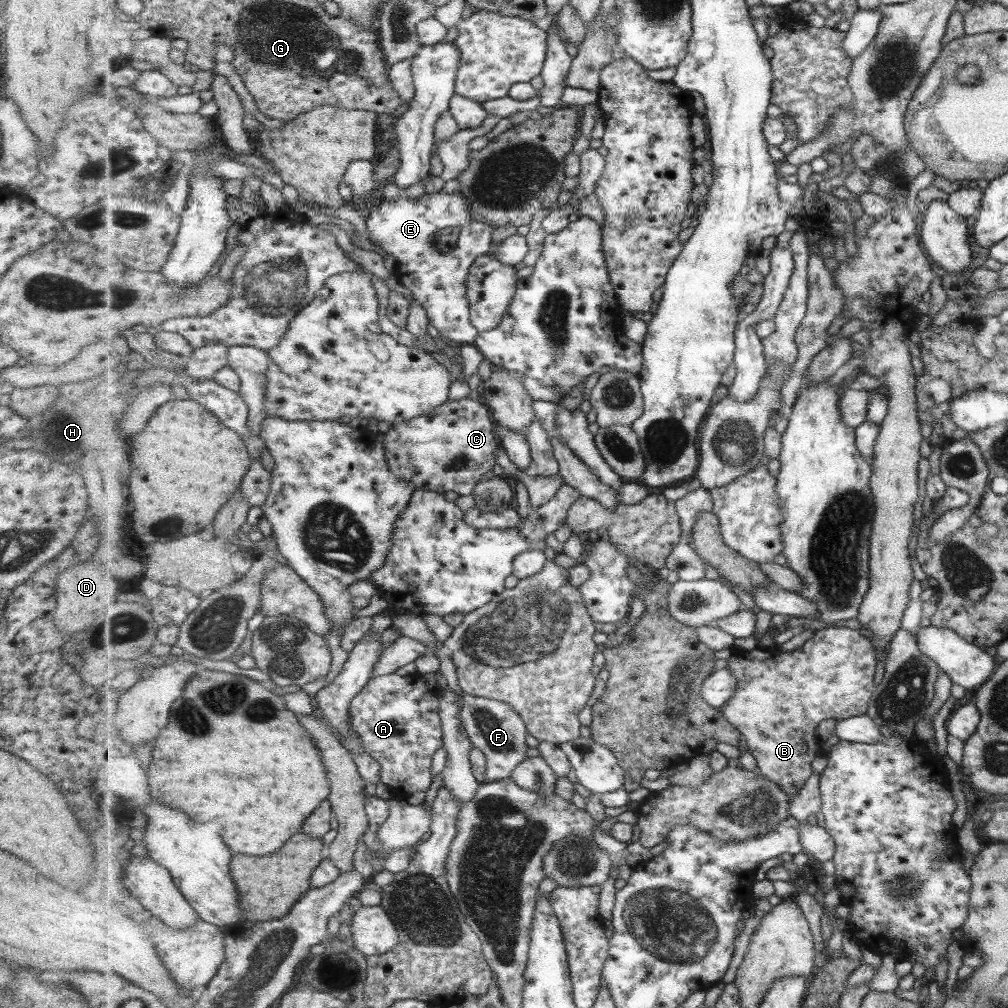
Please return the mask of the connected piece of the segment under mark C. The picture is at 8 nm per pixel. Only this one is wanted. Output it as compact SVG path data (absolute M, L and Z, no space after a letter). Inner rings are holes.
M465 397L464 399L456 401L447 401L445 404L442 404L441 407L435 407L431 412L424 415L425 416L419 416L413 420L407 420L407 422L401 424L396 423L391 426L392 429L389 429L383 434L384 447L386 448L386 457L389 461L390 471L401 480L411 481L417 489L423 488L442 494L453 491L460 495L473 495L475 487L481 482L481 480L483 480L483 476L485 476L487 472L491 472L493 466L498 463L498 457L495 456L495 452L498 452L498 449L501 447L501 441L499 441L496 427L497 423L493 420L492 411L482 399L475 401L471 400L469 397Z

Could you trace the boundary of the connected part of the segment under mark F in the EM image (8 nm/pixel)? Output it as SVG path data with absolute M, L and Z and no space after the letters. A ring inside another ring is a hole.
M466 693L461 694L461 696L463 700L462 709L460 712L462 726L464 727L464 730L466 731L466 734L468 735L468 737L471 739L471 742L474 744L474 747L481 750L485 754L485 757L487 758L487 761L488 761L488 764L487 764L488 769L486 772L486 782L481 782L481 785L483 783L490 783L490 782L495 782L496 780L503 780L503 779L509 778L513 774L513 771L517 767L519 767L525 760L527 760L527 758L529 758L529 754L527 754L527 752L529 752L529 744L527 744L528 728L527 728L526 722L524 721L524 718L521 716L521 714L519 714L519 712L517 712L517 710L515 710L515 708L513 708L513 706L511 706L511 704L507 704L507 702L503 702L502 700L490 699L489 697L485 698L481 696L479 697L471 696L471 694L466 694Z

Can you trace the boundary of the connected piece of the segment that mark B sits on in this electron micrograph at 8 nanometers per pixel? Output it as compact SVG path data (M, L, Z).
M826 627L792 652L783 653L776 648L766 650L752 646L740 652L735 651L727 662L729 672L737 678L737 693L720 710L728 718L728 722L742 732L749 751L758 763L759 772L791 796L799 794L805 782L814 774L813 762L822 749L817 735L820 723L829 719L845 720L865 715L876 690L875 648L869 638L851 628Z

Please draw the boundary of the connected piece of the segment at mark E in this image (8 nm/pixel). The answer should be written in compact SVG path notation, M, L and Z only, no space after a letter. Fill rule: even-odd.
M442 191L425 193L419 198L401 196L393 205L382 202L381 208L366 216L366 223L371 242L397 260L398 281L412 292L413 298L428 312L431 326L435 326L446 341L473 345L480 332L471 322L467 280L475 261L491 252L495 246L495 227L477 220L465 196L459 191L452 194ZM452 226L461 228L460 239L455 250L443 254L433 248L431 237L438 230Z

